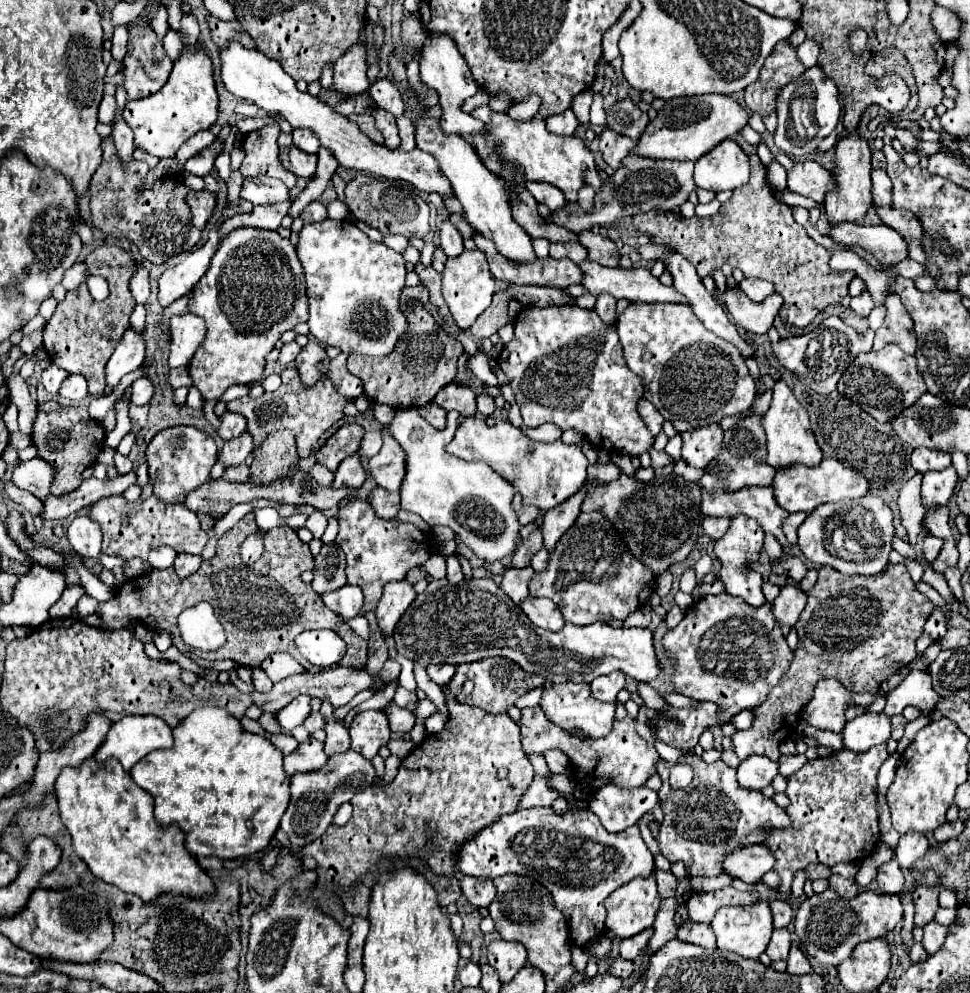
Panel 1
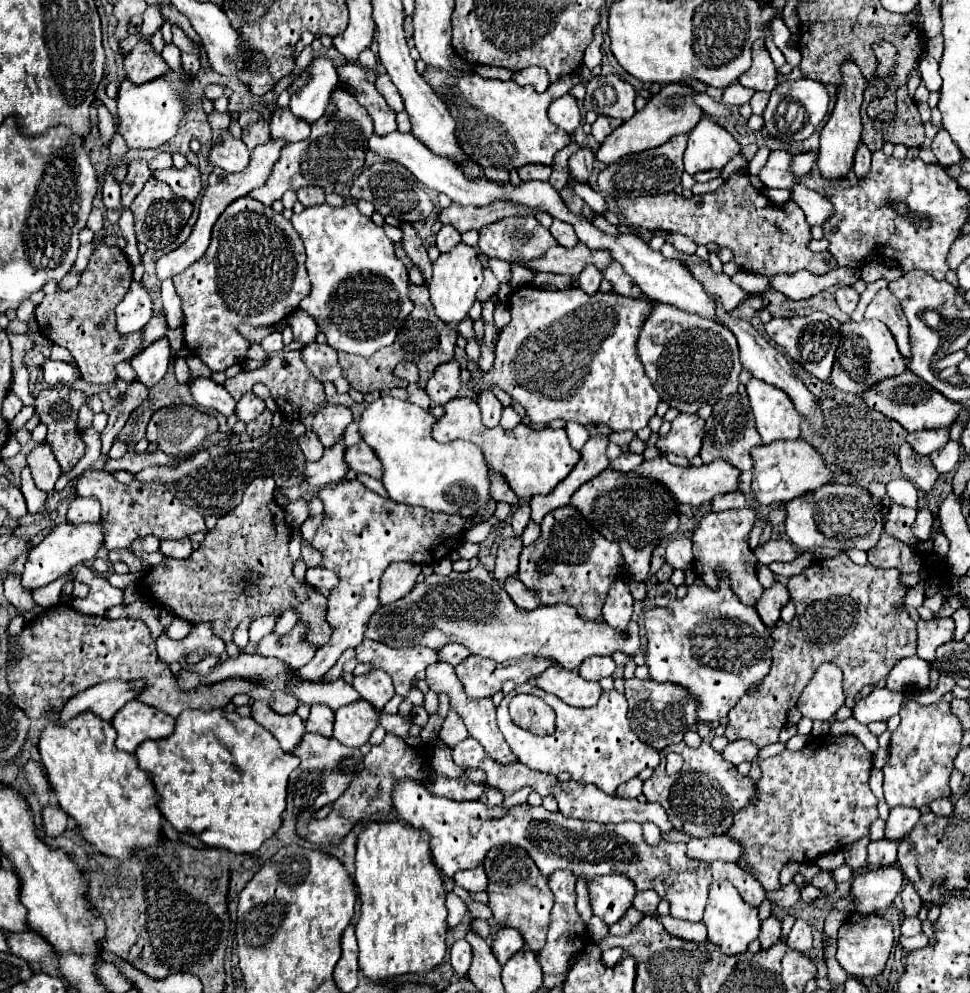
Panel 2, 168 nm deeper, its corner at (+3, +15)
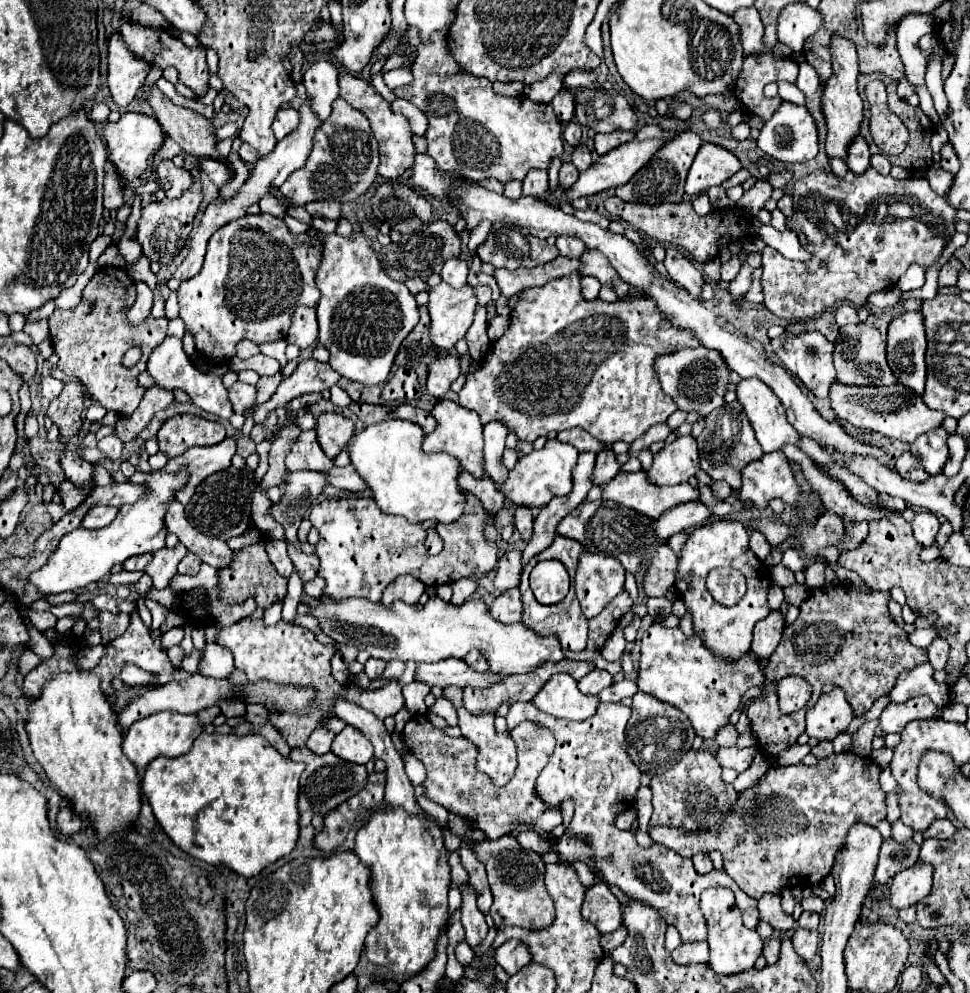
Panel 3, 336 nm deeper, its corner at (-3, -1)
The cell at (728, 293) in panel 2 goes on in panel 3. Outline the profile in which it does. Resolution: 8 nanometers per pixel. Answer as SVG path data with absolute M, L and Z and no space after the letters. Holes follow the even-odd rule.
M668 248L666 250L664 266L666 266L668 276L676 284L686 288L690 292L690 296L700 300L702 286L704 286L704 276L702 276L702 272L698 268L694 268L694 264L678 248Z

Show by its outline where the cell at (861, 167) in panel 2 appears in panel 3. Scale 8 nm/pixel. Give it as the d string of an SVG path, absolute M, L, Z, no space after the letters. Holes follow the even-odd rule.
M856 136L854 138L854 144L850 146L850 158L846 160L848 168L854 172L854 174L864 174L870 166L870 152L868 152L868 144L862 136Z

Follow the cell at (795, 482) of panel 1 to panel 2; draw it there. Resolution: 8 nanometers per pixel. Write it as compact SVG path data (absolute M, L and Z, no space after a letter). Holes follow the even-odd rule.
M776 440L768 446L752 448L754 460L754 476L752 476L752 492L754 500L746 498L742 492L720 494L712 500L712 510L730 510L730 508L752 508L752 504L766 506L766 504L782 504L792 498L798 498L806 492L814 492L816 488L828 484L832 472L828 470L822 456L804 440Z

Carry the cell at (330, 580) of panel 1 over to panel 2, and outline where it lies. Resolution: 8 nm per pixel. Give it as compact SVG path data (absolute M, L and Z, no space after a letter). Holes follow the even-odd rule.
M302 542L302 558L304 558L306 566L320 566L322 564L322 554L316 548L308 546L306 542Z

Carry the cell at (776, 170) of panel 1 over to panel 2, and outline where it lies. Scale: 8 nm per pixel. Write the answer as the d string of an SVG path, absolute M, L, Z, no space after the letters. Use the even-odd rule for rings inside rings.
M767 147L759 148L755 156L748 164L748 172L757 176L758 172L760 172L766 164L770 153L771 151Z

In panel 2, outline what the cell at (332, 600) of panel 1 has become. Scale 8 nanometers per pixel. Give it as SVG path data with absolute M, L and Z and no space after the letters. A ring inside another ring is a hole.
M308 568L306 570L306 584L310 586L320 586L320 588L326 588L326 590L332 590L336 584L338 584L338 576L326 568Z

